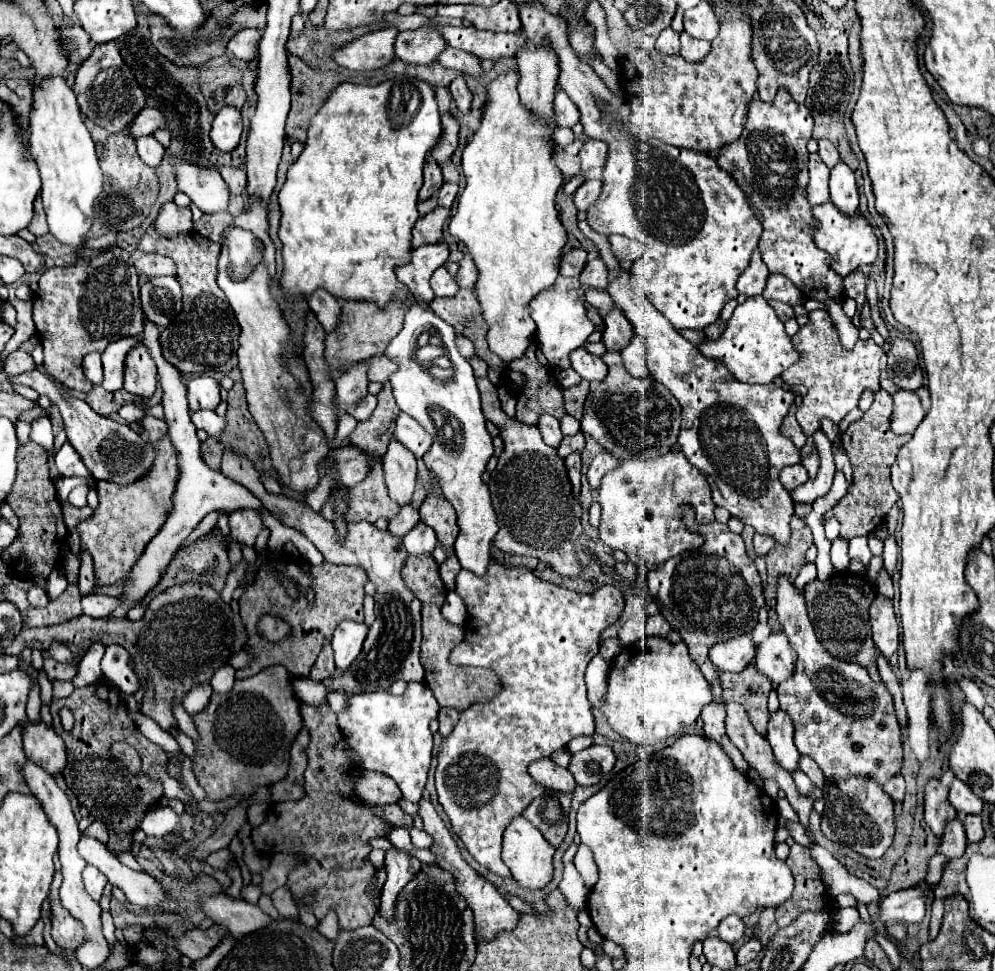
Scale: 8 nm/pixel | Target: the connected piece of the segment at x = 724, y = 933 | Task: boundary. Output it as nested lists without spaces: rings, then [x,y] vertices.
[[[727,916],[727,918],[719,924],[719,928],[717,928],[719,938],[725,940],[725,942],[729,942],[729,944],[741,940],[741,938],[743,938],[743,930],[745,930],[745,924],[741,922],[739,916]]]

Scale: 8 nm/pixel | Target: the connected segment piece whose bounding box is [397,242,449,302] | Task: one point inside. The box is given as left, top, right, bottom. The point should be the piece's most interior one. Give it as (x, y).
(426, 259)

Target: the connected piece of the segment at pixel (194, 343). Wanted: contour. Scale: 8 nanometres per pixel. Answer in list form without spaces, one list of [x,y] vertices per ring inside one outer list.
[[[151,224],[141,242],[139,250],[147,252],[165,252],[177,264],[177,280],[183,288],[183,312],[161,332],[163,356],[177,366],[183,374],[203,374],[215,380],[221,380],[231,368],[237,366],[237,348],[239,348],[239,326],[229,308],[225,294],[217,288],[215,282],[215,264],[221,252],[221,244],[211,242],[199,232],[187,232],[173,238],[163,238]]]

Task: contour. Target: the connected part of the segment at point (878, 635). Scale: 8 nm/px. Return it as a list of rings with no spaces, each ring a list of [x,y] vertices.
[[[877,594],[871,608],[871,628],[873,628],[873,642],[881,650],[885,658],[897,652],[899,646],[899,624],[895,618],[895,610],[889,598]]]

